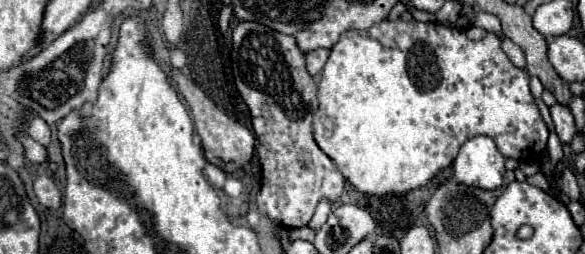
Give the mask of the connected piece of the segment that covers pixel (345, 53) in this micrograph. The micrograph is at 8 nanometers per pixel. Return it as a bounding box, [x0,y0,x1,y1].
[313,20,549,196]

